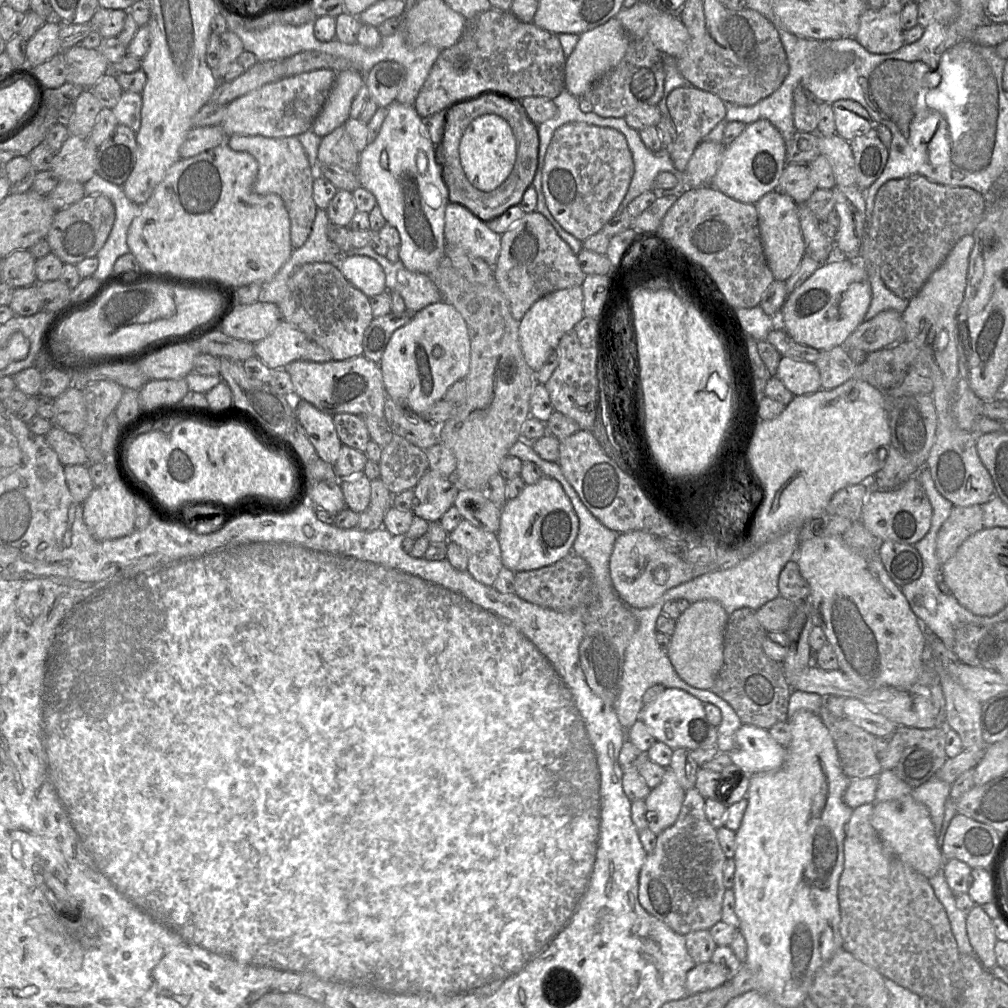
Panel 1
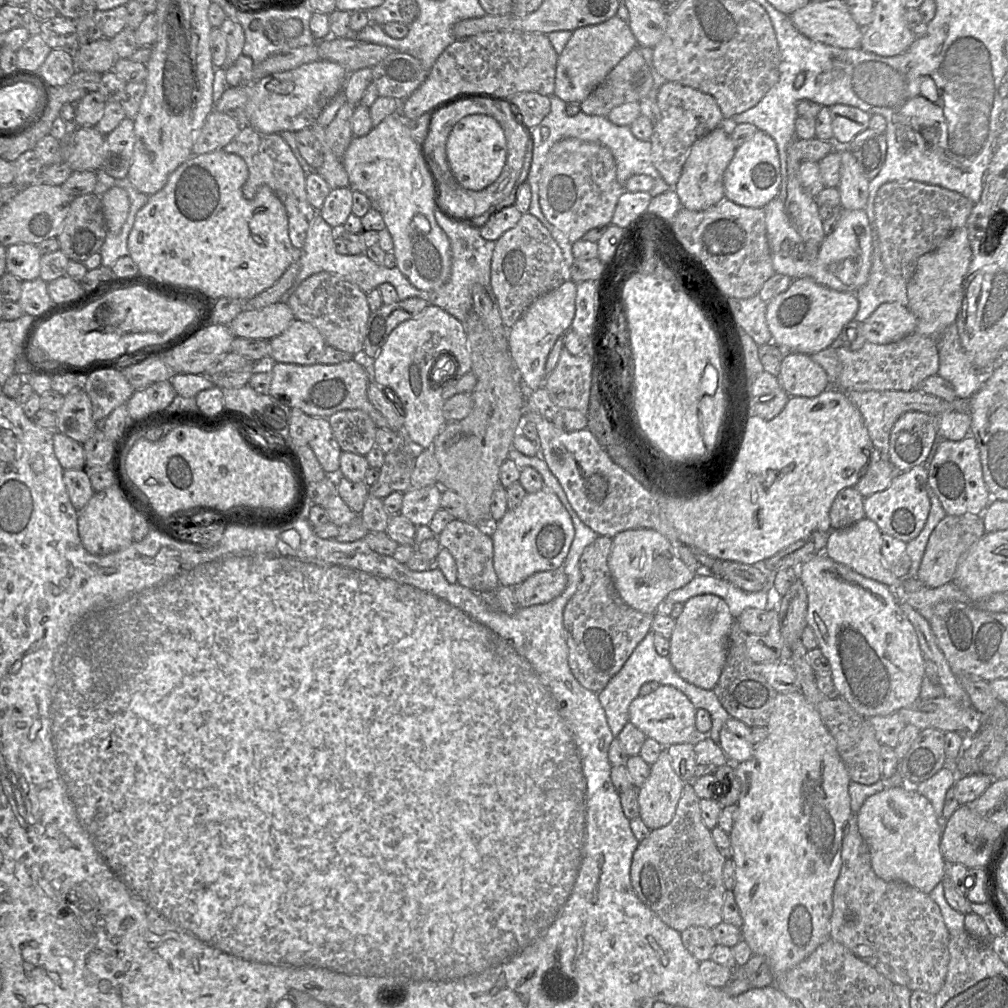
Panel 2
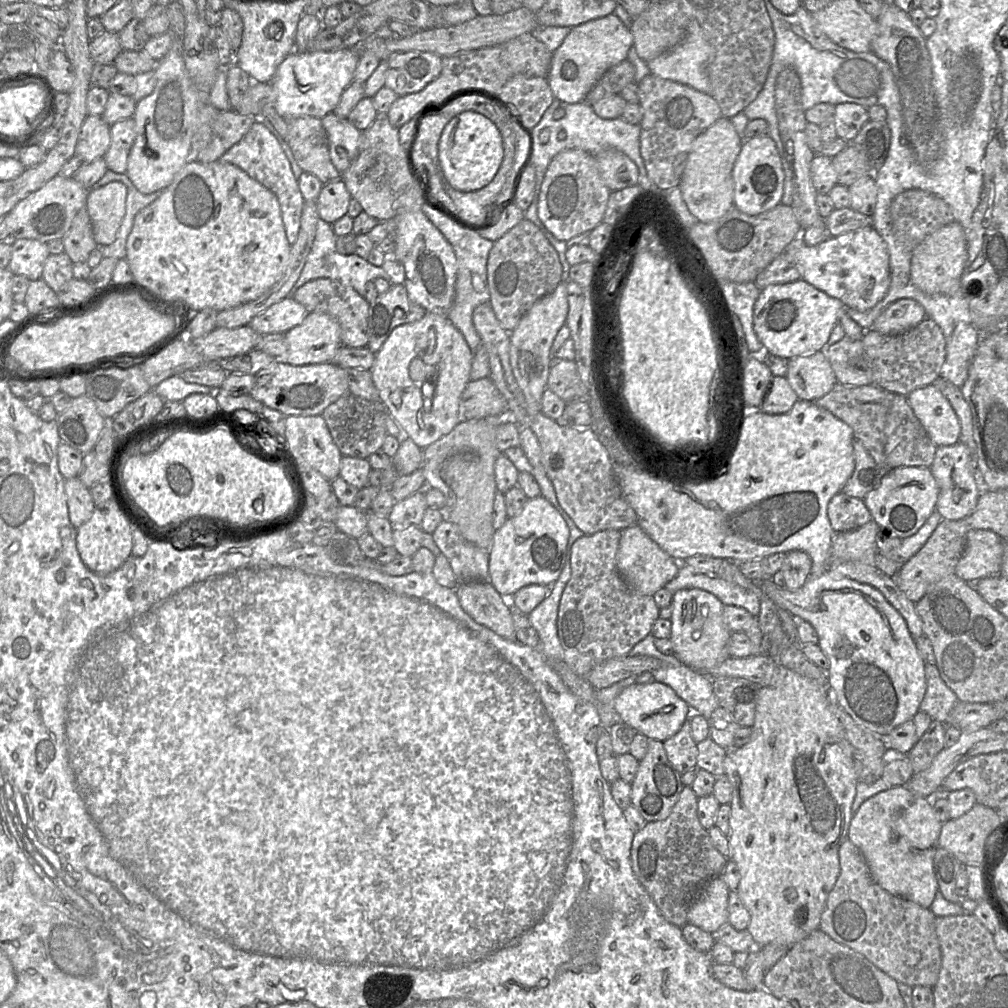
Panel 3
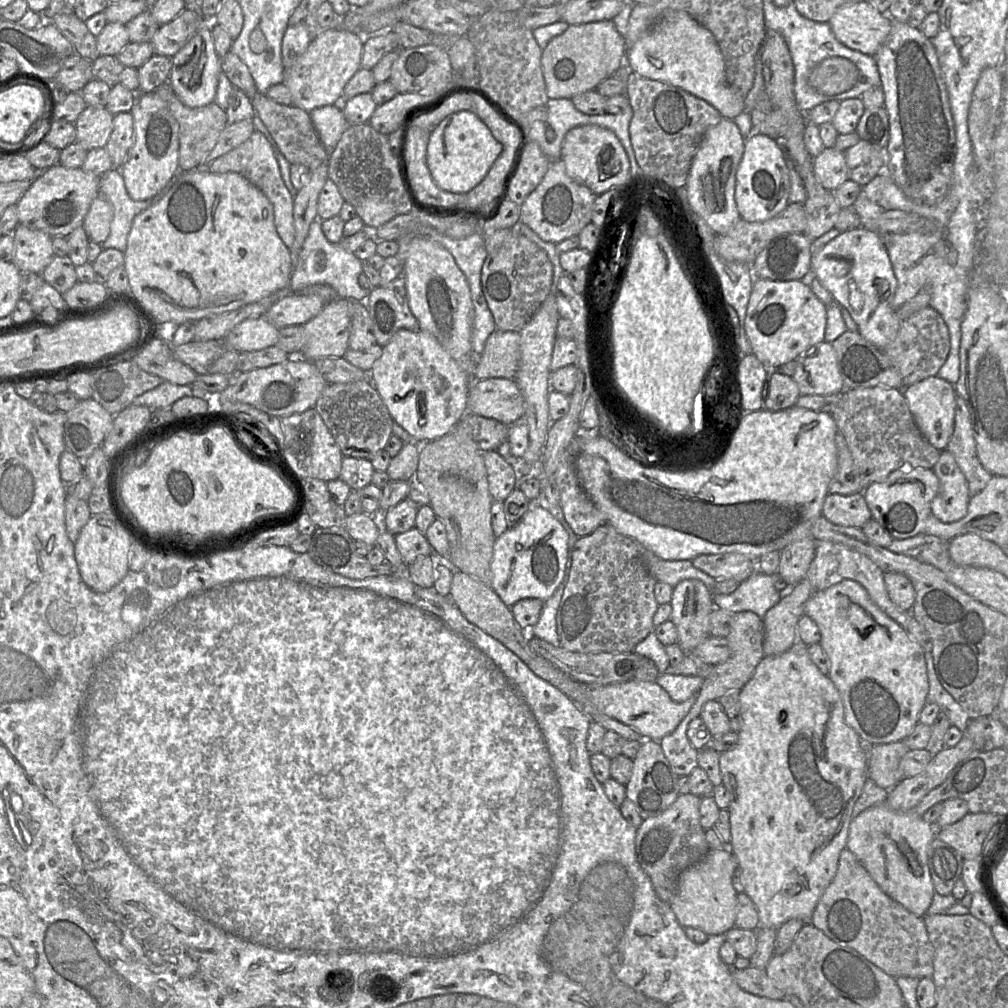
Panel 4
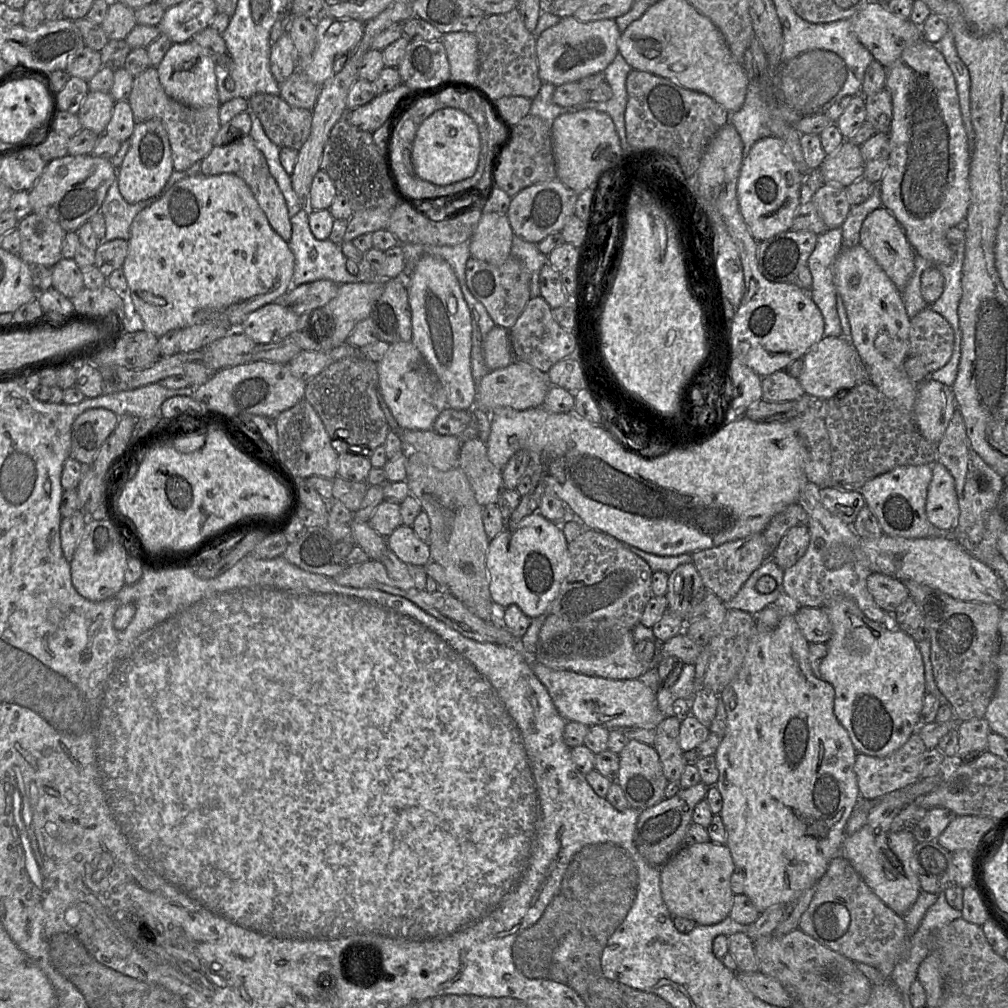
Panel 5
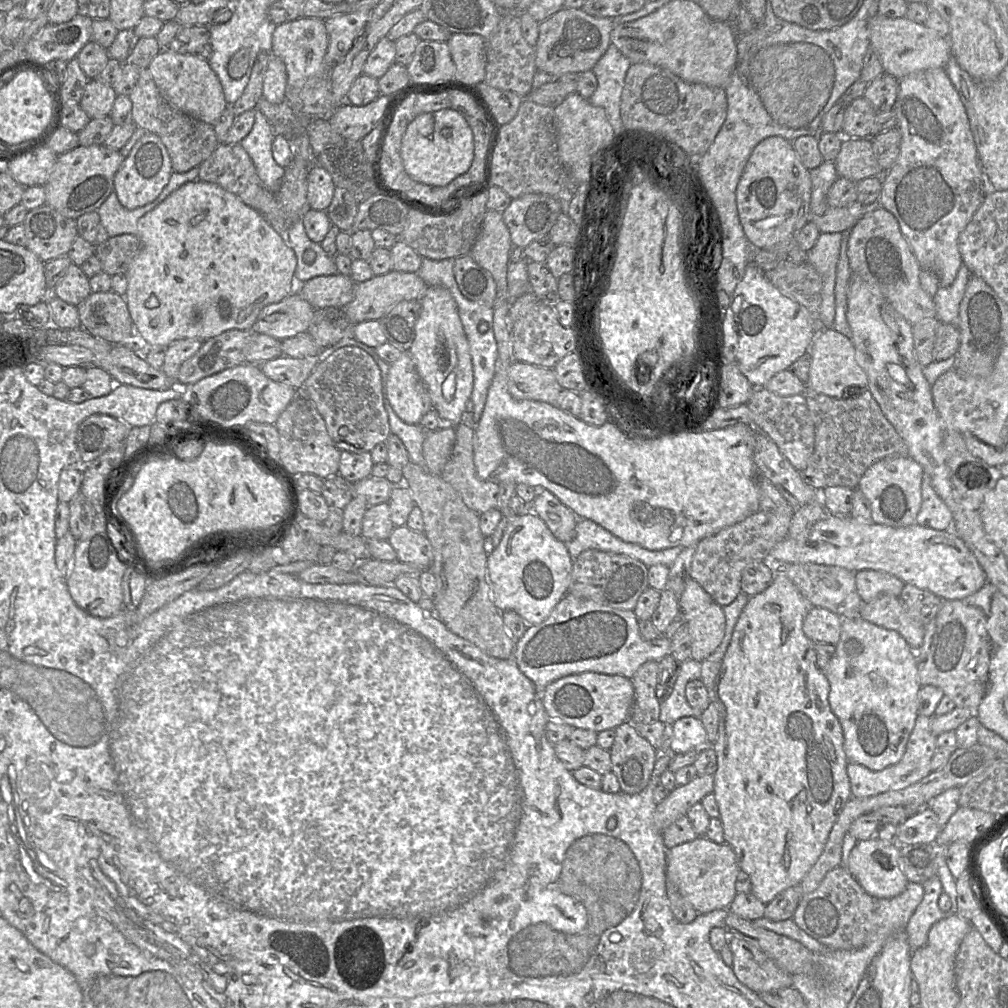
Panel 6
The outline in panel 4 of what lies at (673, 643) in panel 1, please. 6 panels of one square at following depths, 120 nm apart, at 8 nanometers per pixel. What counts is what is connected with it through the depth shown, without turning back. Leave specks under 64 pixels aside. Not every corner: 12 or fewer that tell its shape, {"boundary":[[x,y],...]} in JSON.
{"boundary":[[698,579],[673,587],[670,620],[691,654],[710,637],[712,592]]}

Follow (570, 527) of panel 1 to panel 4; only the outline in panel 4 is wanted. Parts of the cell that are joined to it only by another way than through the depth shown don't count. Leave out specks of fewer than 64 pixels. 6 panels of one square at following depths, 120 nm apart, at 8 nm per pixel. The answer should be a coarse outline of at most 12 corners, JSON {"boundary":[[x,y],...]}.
{"boundary":[[544,503],[496,537],[490,587],[509,608],[547,600],[568,532]]}

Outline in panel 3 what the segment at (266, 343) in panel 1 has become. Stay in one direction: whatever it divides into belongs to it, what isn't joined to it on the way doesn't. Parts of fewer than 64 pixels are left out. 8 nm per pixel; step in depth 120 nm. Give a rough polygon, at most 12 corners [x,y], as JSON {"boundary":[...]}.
{"boundary":[[309,313],[285,333],[277,360],[332,362],[342,346],[338,321]]}

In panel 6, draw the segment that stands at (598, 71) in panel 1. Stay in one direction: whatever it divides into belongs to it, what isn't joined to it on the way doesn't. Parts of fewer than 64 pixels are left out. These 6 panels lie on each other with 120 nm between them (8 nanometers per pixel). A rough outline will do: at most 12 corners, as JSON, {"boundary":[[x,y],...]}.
{"boundary":[[562,8],[539,24],[537,69],[592,70],[610,46],[612,18]]}

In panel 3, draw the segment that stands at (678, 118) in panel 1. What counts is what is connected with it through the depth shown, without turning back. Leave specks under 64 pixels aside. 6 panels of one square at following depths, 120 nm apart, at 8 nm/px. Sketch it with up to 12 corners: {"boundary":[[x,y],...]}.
{"boundary":[[652,74],[638,83],[640,153],[677,187],[693,141],[722,117],[711,95]]}

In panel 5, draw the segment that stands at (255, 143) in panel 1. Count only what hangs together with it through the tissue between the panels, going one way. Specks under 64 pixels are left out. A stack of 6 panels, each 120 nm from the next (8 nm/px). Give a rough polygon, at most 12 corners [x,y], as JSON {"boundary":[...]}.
{"boundary":[[249,135],[214,146],[202,175],[247,183],[270,226],[288,242],[284,196]]}

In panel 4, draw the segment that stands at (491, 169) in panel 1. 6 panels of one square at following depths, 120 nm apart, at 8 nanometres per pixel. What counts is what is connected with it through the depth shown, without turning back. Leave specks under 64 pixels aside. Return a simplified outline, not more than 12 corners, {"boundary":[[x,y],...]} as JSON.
{"boundary":[[476,114],[431,132],[426,164],[441,189],[467,193],[503,145]]}

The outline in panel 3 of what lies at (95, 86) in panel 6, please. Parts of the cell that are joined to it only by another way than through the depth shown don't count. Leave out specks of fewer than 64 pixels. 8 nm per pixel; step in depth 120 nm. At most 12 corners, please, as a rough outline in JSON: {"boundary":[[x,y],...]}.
{"boundary":[[88,115],[80,129],[75,156],[83,162],[104,157],[110,125]]}

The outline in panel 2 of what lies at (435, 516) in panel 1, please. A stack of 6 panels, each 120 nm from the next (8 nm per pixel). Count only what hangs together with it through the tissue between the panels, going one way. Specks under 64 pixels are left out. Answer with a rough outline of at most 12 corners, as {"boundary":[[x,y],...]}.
{"boundary":[[439,485],[408,489],[400,515],[428,526],[440,509]]}

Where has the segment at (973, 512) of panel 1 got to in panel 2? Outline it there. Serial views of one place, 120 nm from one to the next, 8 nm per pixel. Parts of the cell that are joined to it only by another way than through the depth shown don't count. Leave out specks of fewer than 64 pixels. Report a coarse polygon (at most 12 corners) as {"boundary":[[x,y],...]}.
{"boundary":[[946,515],[932,531],[917,572],[937,588],[984,534],[982,515]]}

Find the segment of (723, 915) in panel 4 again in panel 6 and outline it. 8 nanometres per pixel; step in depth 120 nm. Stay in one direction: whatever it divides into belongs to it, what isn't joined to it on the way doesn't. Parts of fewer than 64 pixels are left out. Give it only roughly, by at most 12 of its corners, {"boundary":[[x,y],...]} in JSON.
{"boundary":[[706,836],[667,849],[666,871],[699,914],[729,908],[740,868]]}

